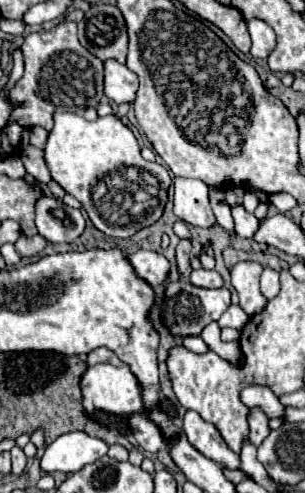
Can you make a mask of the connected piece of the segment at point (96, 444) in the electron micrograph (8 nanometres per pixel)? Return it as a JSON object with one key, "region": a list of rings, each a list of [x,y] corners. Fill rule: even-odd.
{"region":[[[67,432],[45,448],[45,454],[41,458],[41,470],[73,474],[85,464],[91,464],[105,456],[107,450],[109,446],[99,438],[93,438],[85,432]]]}

